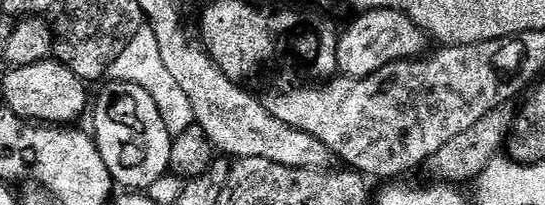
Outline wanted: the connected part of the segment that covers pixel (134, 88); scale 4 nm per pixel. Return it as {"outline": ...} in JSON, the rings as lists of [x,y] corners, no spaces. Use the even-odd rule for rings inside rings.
{"outline":[[[111,82],[110,88],[98,99],[98,108],[94,111],[94,142],[100,149],[100,157],[104,157],[104,165],[108,165],[110,175],[115,184],[126,189],[148,189],[156,181],[170,171],[170,144],[172,136],[165,127],[164,118],[160,115],[156,101],[140,86],[128,83]]]}

